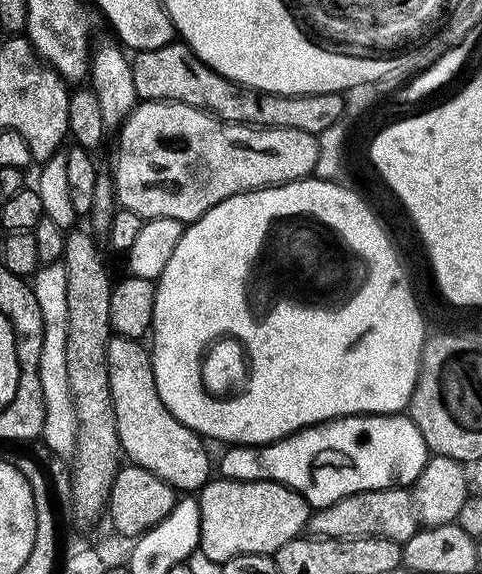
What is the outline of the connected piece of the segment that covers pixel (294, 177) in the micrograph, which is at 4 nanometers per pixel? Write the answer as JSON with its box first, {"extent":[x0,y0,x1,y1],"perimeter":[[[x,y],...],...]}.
{"extent":[112,101,318,223],"perimeter":[[[147,101],[135,105],[126,120],[122,122],[118,133],[118,146],[114,149],[114,173],[112,180],[114,183],[114,196],[117,204],[128,211],[136,211],[143,219],[151,217],[163,217],[164,219],[176,219],[183,223],[189,223],[200,219],[216,203],[228,199],[237,193],[246,193],[249,189],[264,189],[268,185],[287,185],[290,181],[300,181],[309,178],[316,167],[318,158],[318,139],[315,134],[308,131],[292,131],[291,129],[263,129],[253,125],[231,125],[229,121],[220,121],[217,117],[212,117],[200,109],[193,109],[184,103],[175,101]]]}

